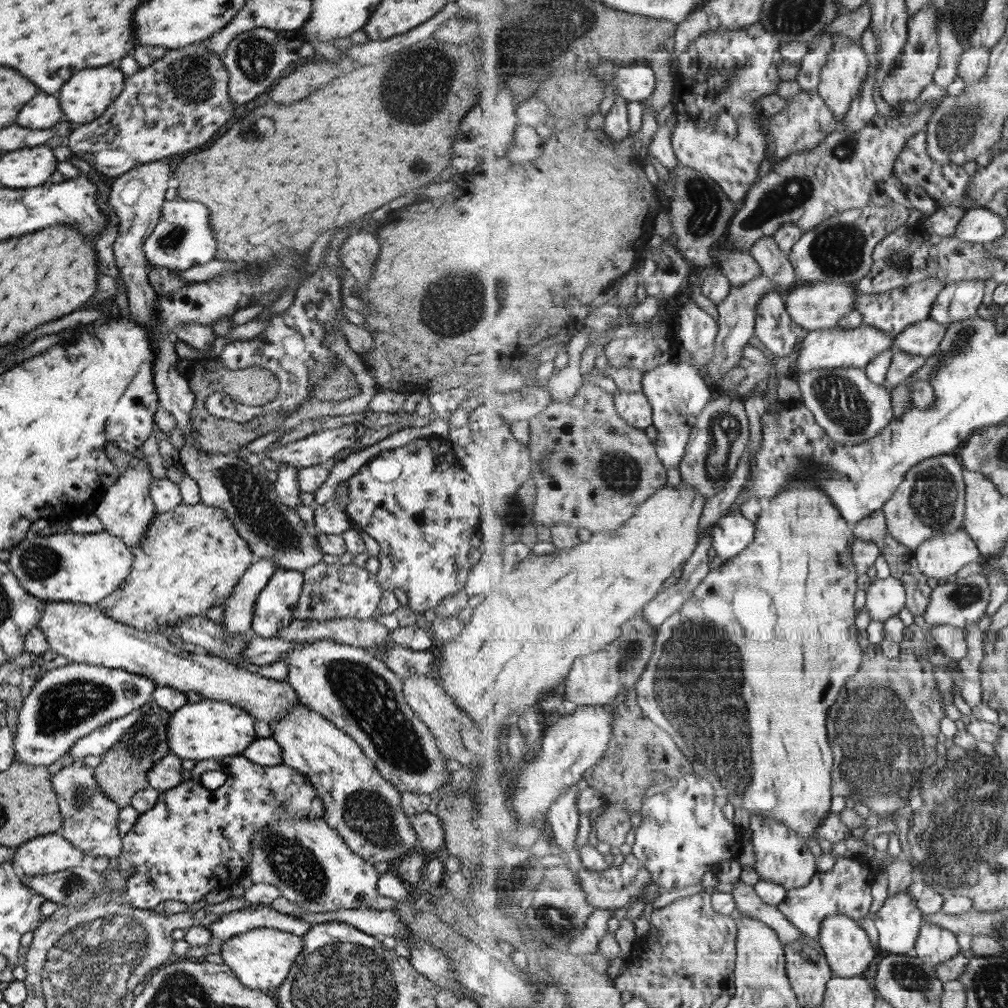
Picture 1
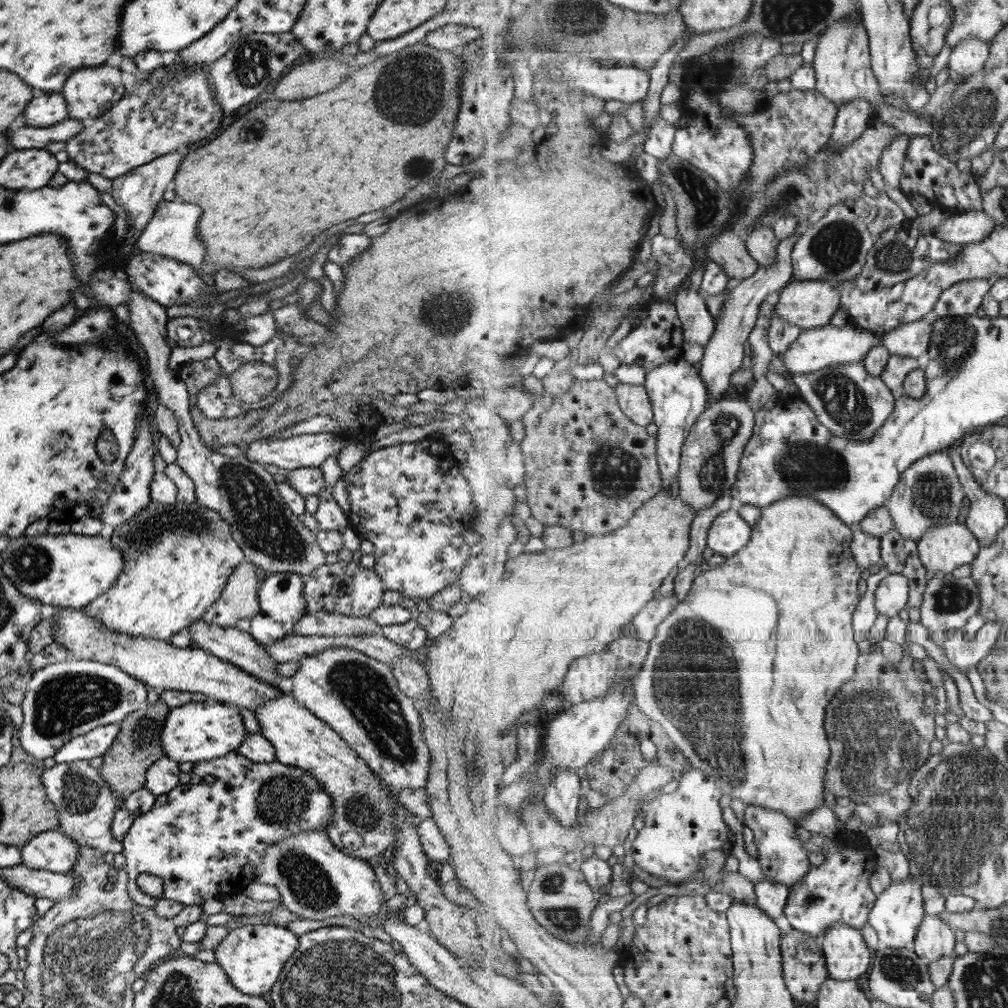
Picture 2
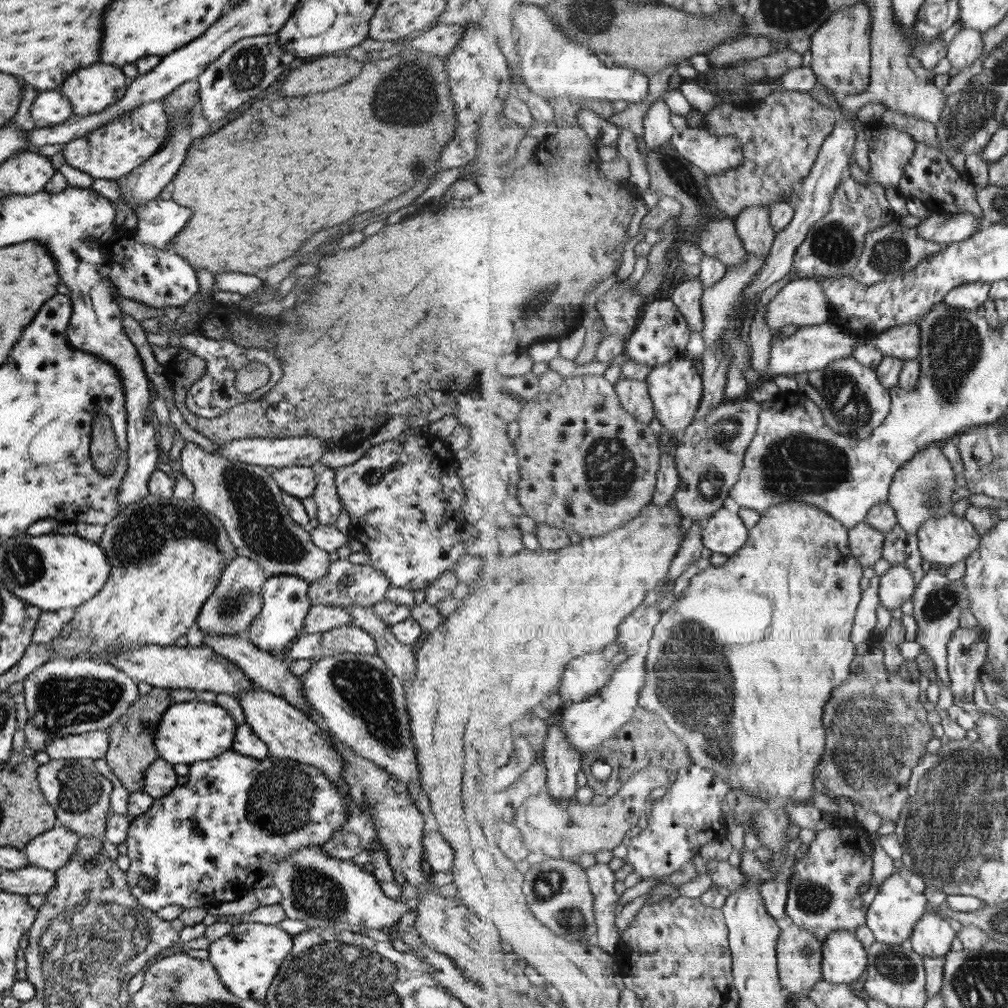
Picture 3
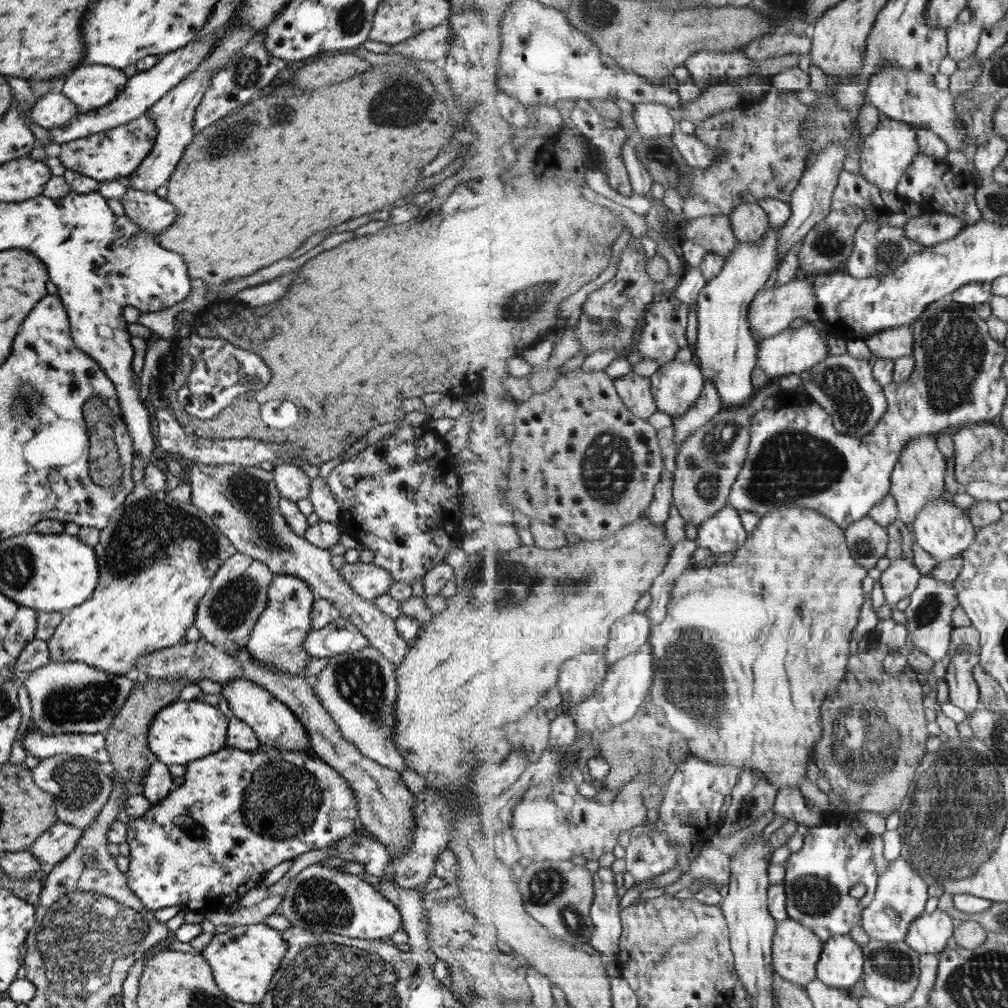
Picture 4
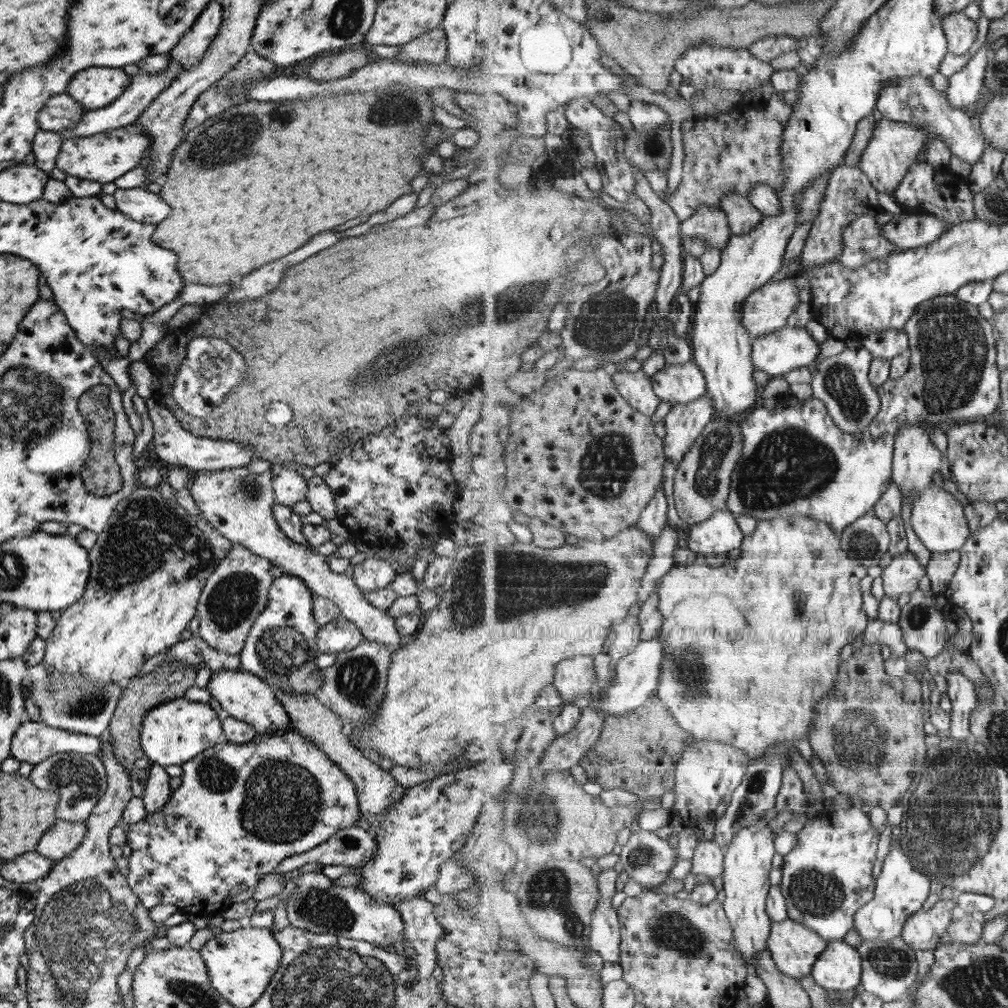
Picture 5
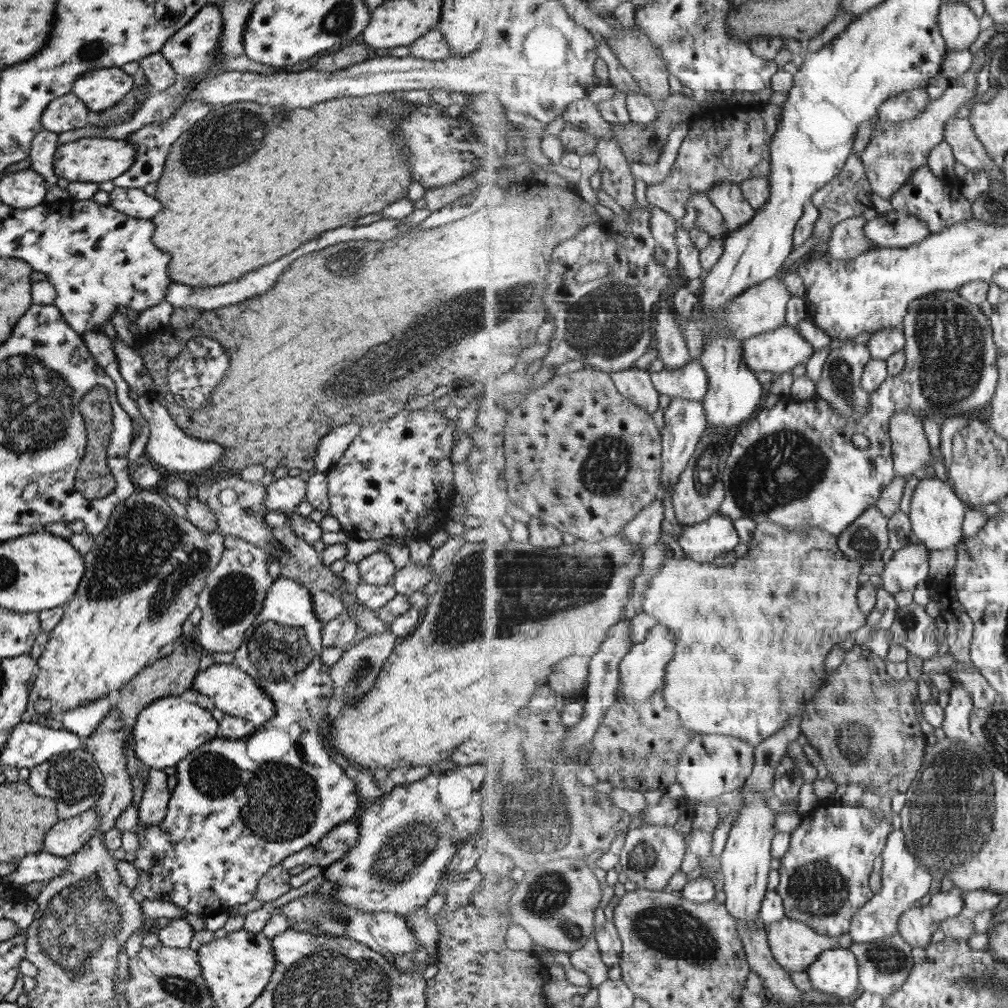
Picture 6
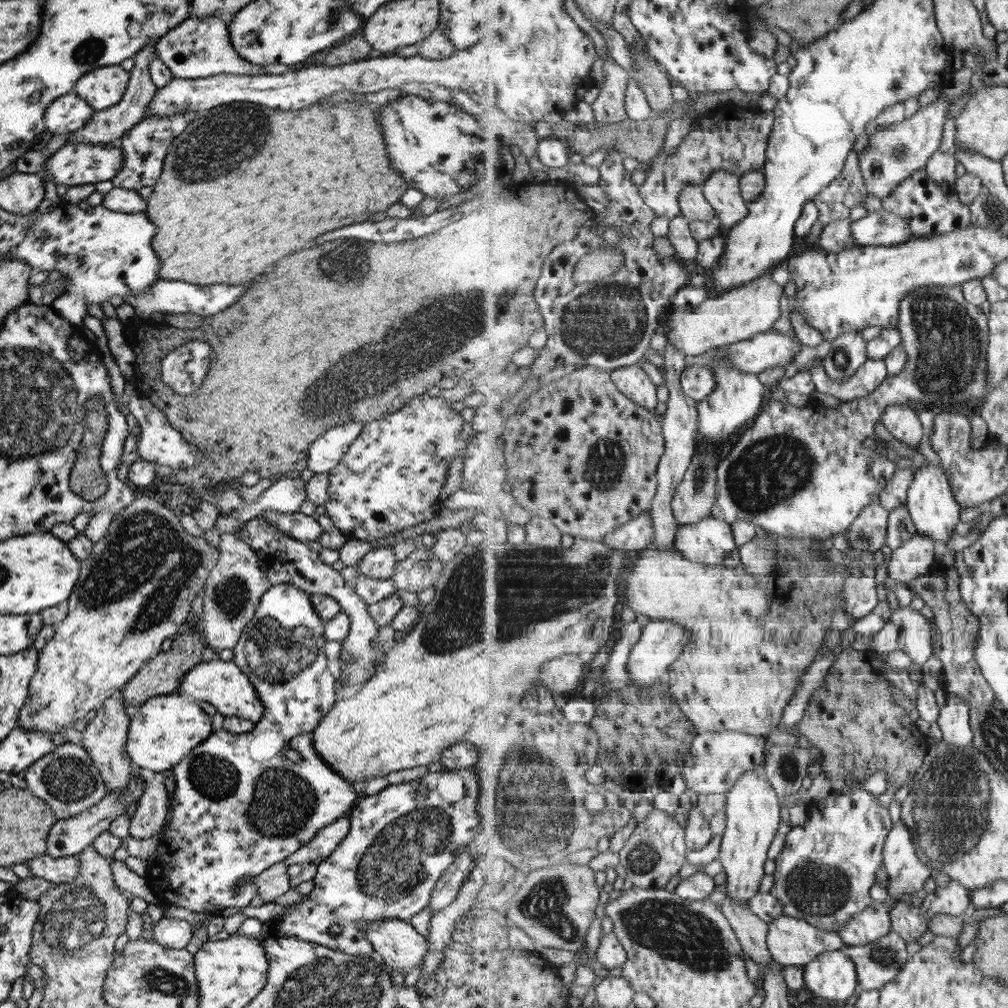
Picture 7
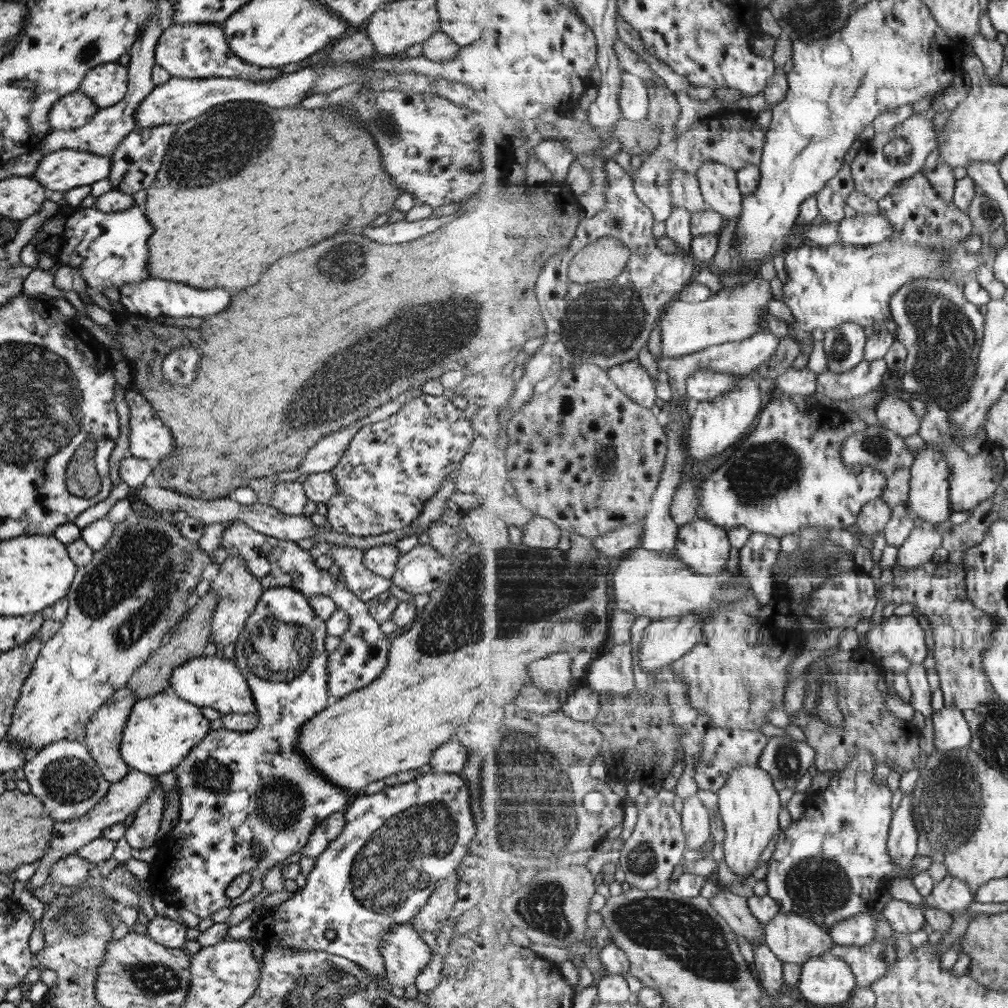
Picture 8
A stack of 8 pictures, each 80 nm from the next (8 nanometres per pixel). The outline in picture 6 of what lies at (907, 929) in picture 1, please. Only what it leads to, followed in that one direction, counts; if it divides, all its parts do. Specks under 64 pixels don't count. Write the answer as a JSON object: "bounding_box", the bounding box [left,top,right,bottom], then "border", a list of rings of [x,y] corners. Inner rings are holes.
{"bounding_box":[849,830,933,943],"border":[[[892,830],[888,836],[887,844],[882,852],[882,886],[874,897],[863,908],[853,915],[849,935],[855,943],[871,943],[885,940],[895,934],[899,934],[900,916],[909,909],[919,907],[919,900],[929,894],[933,876],[929,874],[929,868],[919,864],[916,856],[912,854],[905,841],[903,830]]]}

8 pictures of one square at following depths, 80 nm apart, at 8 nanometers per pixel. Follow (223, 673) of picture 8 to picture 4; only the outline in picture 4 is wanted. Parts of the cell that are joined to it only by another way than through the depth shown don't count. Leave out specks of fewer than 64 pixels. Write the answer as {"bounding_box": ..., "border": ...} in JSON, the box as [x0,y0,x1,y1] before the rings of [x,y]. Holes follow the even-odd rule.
{"bounding_box":[221,677,314,753],"border":[[[242,677],[221,685],[221,694],[235,718],[241,720],[254,732],[255,739],[265,748],[281,751],[305,751],[314,753],[306,732],[288,706],[279,702],[267,689]]]}

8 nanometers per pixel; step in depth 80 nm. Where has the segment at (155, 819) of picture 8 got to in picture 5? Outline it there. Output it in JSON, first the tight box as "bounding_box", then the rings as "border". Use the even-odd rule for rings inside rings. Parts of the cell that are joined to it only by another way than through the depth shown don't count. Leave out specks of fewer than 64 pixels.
{"bounding_box":[139,764,172,814],"border":[[[152,764],[149,767],[147,782],[139,795],[146,814],[159,812],[167,802],[172,791],[167,784],[169,778],[162,766]]]}

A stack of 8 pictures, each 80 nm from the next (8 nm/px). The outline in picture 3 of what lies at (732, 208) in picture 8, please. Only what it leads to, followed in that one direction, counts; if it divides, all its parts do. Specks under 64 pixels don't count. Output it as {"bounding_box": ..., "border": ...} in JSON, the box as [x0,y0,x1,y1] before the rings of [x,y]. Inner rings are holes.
{"bounding_box":[735,206,777,259],"border":[[[760,206],[747,207],[738,214],[735,223],[748,254],[768,259],[777,233],[770,222],[769,210]]]}

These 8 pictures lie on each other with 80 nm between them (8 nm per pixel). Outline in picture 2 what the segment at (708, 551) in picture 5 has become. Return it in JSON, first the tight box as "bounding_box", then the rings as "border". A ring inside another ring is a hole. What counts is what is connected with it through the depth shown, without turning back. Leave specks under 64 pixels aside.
{"bounding_box":[708,509,753,559],"border":[[[729,509],[719,514],[708,534],[708,547],[724,559],[731,558],[752,541],[753,528],[740,516],[739,510]]]}

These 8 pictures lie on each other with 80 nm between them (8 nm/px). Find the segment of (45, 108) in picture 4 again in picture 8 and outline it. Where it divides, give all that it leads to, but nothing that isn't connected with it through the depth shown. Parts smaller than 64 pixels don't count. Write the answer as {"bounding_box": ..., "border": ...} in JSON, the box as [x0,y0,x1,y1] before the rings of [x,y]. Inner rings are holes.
{"bounding_box":[47,90,99,130],"border":[[[79,90],[58,98],[47,114],[51,130],[73,130],[89,122],[99,110],[91,101]]]}

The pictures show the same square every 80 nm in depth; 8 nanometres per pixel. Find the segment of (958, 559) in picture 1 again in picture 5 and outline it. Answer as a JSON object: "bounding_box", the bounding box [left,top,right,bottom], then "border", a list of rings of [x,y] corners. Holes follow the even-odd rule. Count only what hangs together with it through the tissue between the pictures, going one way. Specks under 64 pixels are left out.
{"bounding_box":[910,484,972,553],"border":[[[931,484],[921,498],[912,505],[910,522],[915,534],[931,553],[959,551],[971,538],[972,531],[966,518],[964,504],[961,504],[951,492],[943,490],[937,484]]]}

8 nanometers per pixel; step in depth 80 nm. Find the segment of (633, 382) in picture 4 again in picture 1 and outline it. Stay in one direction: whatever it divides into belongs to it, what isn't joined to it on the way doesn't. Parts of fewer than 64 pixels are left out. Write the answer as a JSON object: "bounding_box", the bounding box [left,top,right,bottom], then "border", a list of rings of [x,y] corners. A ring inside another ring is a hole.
{"bounding_box":[615,389,654,429],"border":[[[616,389],[615,398],[617,410],[630,425],[645,429],[654,424],[654,410],[643,390],[625,392]]]}

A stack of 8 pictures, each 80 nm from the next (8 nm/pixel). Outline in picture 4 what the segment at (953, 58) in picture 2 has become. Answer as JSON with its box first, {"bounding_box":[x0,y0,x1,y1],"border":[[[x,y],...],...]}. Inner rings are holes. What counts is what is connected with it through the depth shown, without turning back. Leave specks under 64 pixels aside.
{"bounding_box":[947,21,984,62],"border":[[[955,21],[947,28],[949,57],[961,62],[971,54],[976,54],[984,29],[982,24],[974,21],[969,23]]]}

